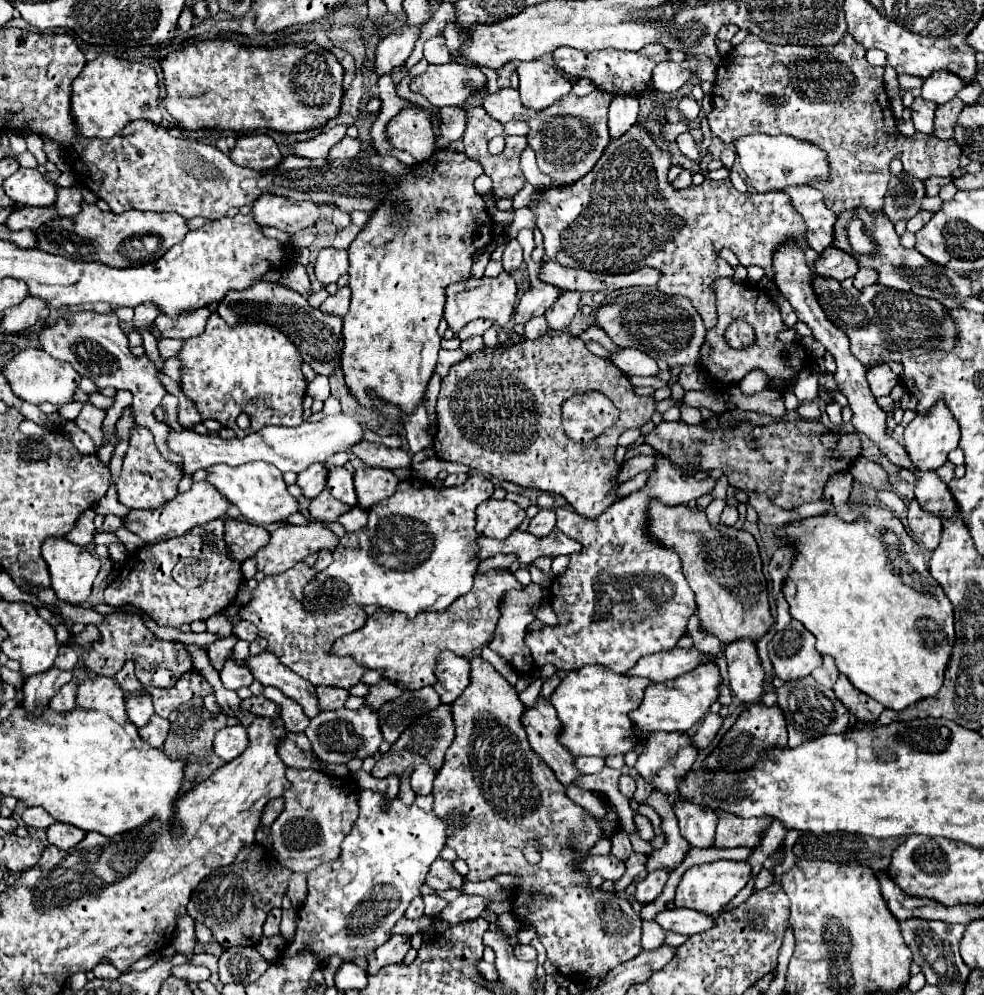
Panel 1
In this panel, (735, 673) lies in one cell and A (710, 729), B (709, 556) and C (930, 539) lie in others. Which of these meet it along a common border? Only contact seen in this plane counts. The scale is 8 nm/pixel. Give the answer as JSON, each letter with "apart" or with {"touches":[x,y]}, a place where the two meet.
{"A":"apart","B":{"touches":[742,639]},"C":"apart"}

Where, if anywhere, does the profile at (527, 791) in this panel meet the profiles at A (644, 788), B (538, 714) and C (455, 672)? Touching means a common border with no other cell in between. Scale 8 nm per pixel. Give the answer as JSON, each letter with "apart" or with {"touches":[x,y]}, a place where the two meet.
{"A":"apart","B":{"touches":[538,753]},"C":{"touches":[468,683]}}

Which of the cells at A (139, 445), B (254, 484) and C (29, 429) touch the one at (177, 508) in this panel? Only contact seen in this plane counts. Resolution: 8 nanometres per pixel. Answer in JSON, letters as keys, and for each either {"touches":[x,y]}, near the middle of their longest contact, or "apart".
{"A":{"touches":[156,507]},"B":{"touches":[219,492]},"C":"apart"}

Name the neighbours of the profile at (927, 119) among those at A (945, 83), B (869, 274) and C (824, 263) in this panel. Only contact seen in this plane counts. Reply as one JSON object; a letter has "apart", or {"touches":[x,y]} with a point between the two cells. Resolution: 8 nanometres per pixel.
{"A":{"touches":[928,99]},"B":"apart","C":"apart"}

